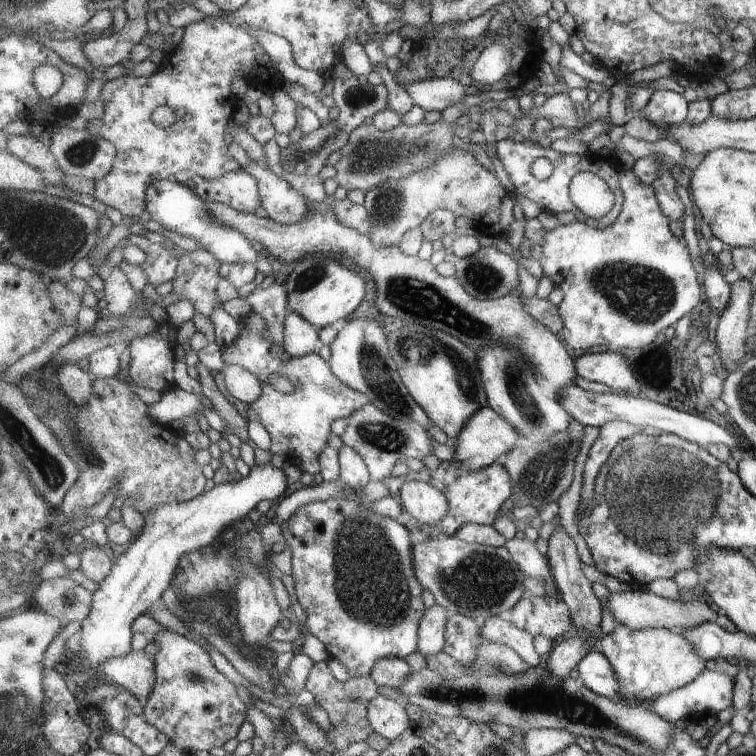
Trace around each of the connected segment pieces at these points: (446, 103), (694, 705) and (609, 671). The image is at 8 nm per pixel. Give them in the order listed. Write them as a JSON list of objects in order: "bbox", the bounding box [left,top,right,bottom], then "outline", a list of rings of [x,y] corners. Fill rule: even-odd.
[{"bbox":[404,78,466,112],"outline":[[[452,78],[433,80],[415,80],[405,84],[404,88],[413,100],[413,104],[424,111],[437,110],[443,112],[446,108],[465,99],[466,86]]]},{"bbox":[650,669,735,723],"outline":[[[705,669],[705,672],[697,680],[693,680],[691,684],[673,690],[669,694],[659,696],[659,700],[655,700],[651,704],[650,709],[654,713],[661,715],[665,720],[669,720],[669,722],[674,723],[680,718],[685,717],[701,723],[703,719],[712,717],[715,714],[723,716],[723,714],[726,715],[730,712],[733,706],[733,690],[735,690],[733,676]]]},{"bbox":[577,651,625,702],"outline":[[[601,651],[590,652],[577,666],[579,678],[585,683],[587,688],[593,692],[609,698],[609,700],[619,700],[625,702],[621,696],[621,684],[617,678],[617,672],[610,662],[610,658]]]}]

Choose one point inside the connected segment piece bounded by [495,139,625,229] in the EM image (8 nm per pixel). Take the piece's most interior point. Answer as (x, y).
(552, 195)

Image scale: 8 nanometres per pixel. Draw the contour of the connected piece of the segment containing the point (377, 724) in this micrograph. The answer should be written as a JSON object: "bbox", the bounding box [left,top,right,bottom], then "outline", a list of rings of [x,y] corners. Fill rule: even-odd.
{"bbox":[368,695,411,741],"outline":[[[382,695],[369,704],[368,717],[378,740],[383,737],[391,741],[397,740],[403,732],[411,728],[408,709],[401,702]]]}

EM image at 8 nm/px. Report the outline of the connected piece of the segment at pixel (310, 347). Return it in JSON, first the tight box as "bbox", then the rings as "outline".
{"bbox":[283,310,322,357],"outline":[[[291,310],[284,319],[283,345],[289,356],[302,357],[317,352],[322,344],[317,326]]]}

